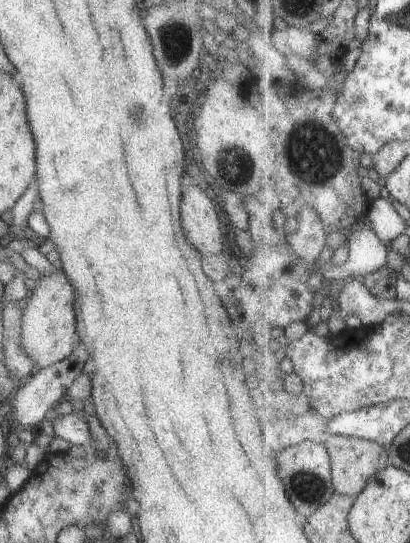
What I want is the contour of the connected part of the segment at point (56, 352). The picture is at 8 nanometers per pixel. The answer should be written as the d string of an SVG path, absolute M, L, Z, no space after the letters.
M63 271L40 276L33 290L24 300L20 320L20 345L37 370L63 360L79 342L73 314L73 288L65 280Z

